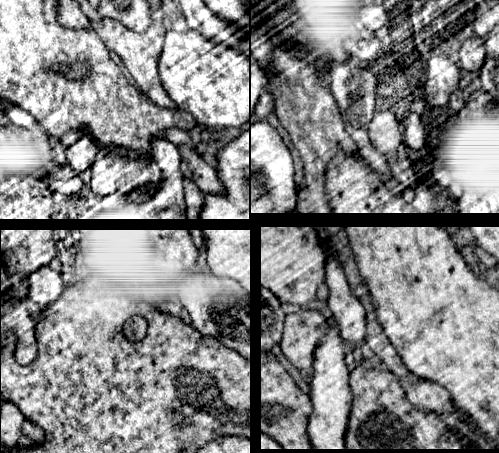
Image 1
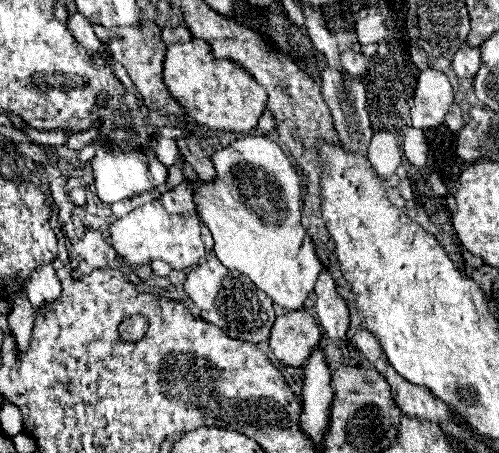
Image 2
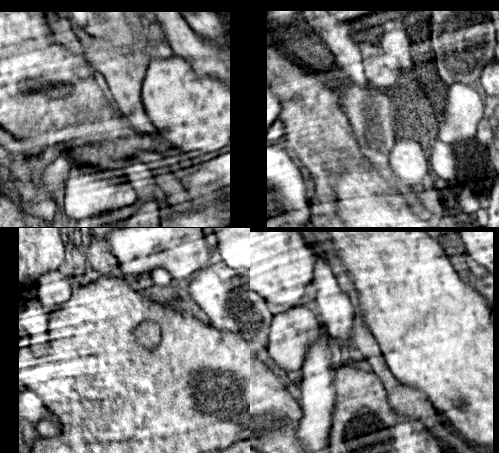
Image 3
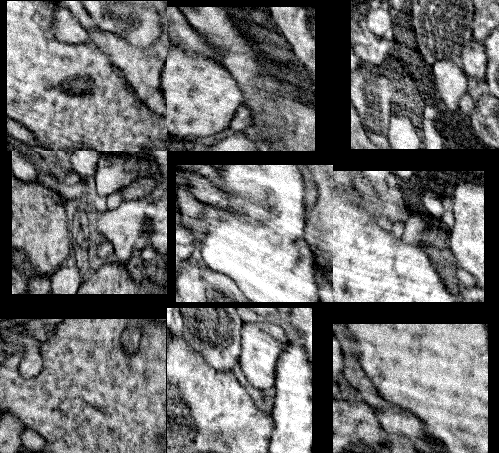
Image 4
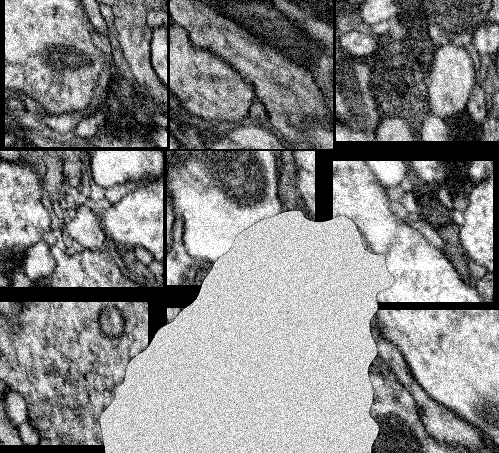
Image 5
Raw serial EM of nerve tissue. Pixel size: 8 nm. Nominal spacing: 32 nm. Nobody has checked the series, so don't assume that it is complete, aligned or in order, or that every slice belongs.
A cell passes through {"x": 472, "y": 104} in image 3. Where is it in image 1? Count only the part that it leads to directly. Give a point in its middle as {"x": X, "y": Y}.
{"x": 441, "y": 80}

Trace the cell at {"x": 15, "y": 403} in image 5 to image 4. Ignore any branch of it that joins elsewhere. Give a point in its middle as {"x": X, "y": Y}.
{"x": 7, "y": 434}

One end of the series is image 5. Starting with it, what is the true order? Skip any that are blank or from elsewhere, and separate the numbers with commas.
5, 2, 3, 1, 4

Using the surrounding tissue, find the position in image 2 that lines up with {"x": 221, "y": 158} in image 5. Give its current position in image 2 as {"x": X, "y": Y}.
{"x": 243, "y": 183}

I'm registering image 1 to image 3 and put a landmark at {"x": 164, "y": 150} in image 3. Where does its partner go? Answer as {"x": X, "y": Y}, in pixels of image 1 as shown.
{"x": 185, "y": 125}

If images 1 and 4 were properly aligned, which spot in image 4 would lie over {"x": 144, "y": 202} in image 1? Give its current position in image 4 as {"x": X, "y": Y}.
{"x": 142, "y": 195}

